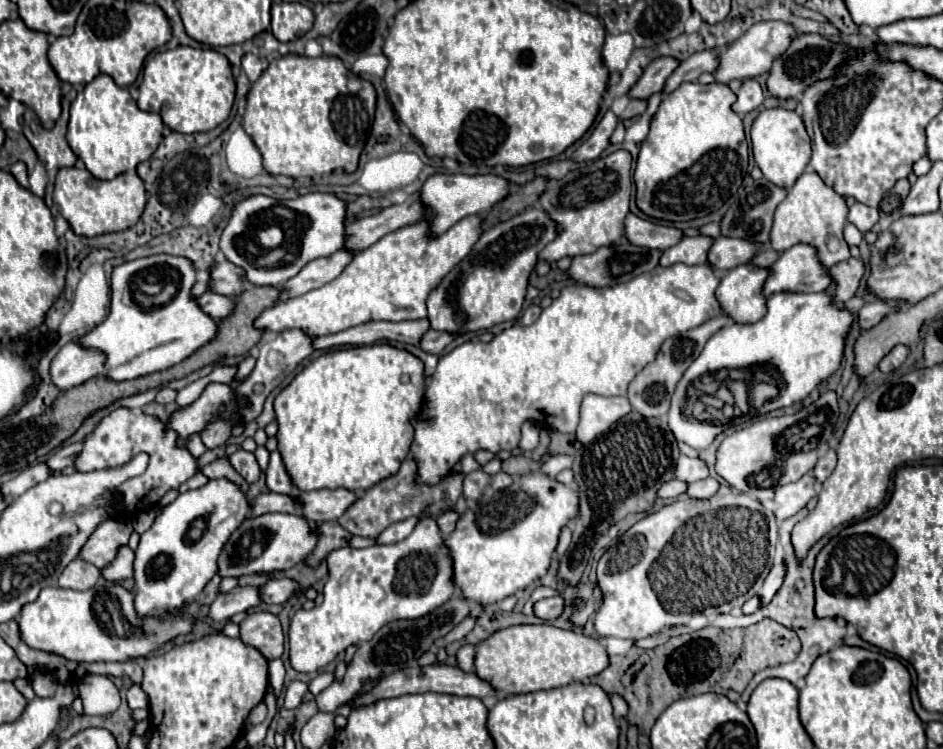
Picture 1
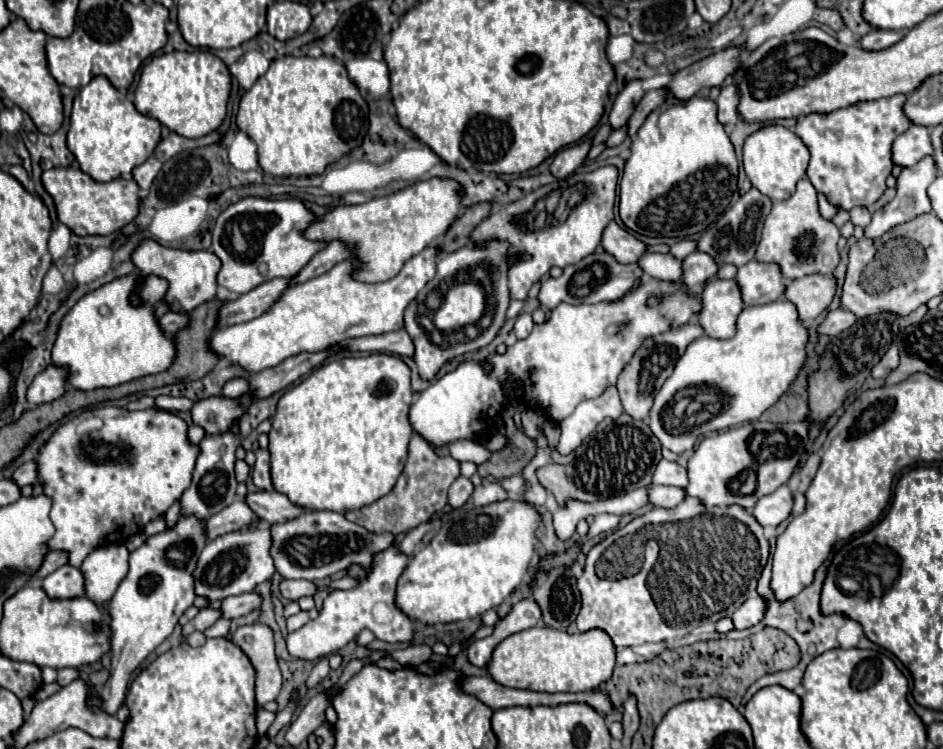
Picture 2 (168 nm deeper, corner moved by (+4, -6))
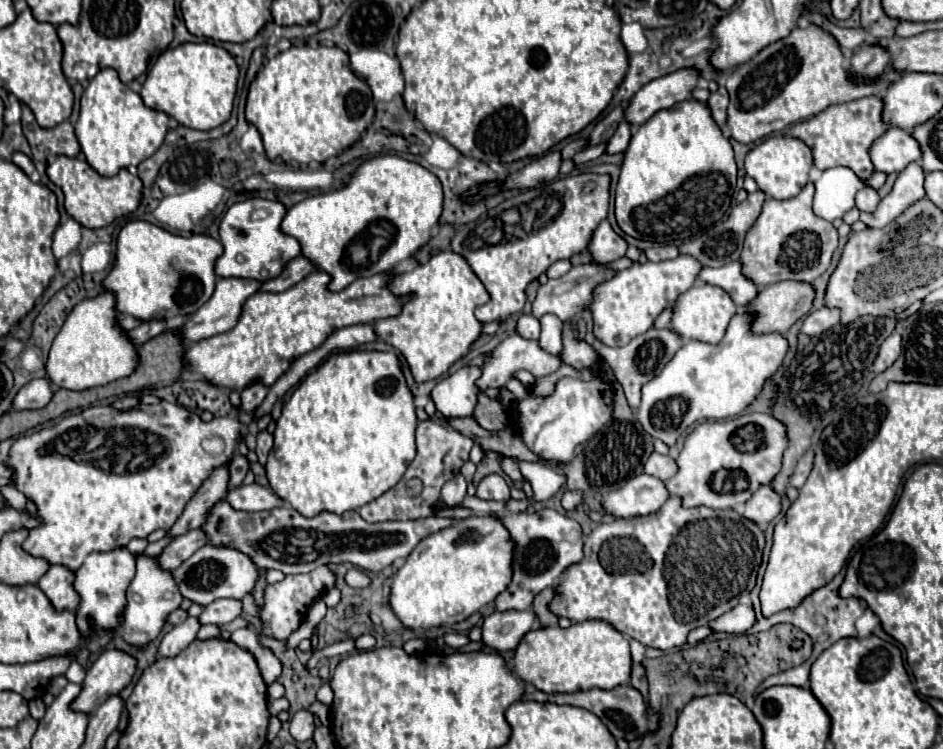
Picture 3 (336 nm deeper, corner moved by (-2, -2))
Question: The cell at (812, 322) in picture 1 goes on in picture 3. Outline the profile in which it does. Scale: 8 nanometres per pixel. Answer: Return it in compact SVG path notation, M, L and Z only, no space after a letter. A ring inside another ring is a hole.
M740 310L730 320L726 336L718 344L690 340L676 352L674 360L662 370L660 376L656 376L650 384L644 384L638 418L646 432L660 438L668 446L674 446L678 436L698 420L704 422L738 416L758 398L766 380L778 372L790 346L788 340L778 332L752 332L752 318L752 312ZM674 396L688 400L688 412L682 416L680 426L676 426L676 418L670 418L670 410L664 410L668 398Z

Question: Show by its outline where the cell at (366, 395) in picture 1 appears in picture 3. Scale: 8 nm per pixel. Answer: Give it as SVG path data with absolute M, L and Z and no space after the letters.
M350 350L350 352L340 352L340 354L332 354L328 356L314 372L310 372L300 386L292 392L290 400L284 404L282 408L282 416L276 422L276 432L274 432L274 448L268 456L266 462L266 476L270 480L270 488L282 498L286 500L294 510L298 510L304 516L316 516L322 510L328 512L348 512L348 510L358 510L364 504L380 498L384 492L388 492L390 488L394 488L400 478L404 476L408 464L414 460L416 456L416 444L414 444L414 430L416 430L418 418L416 418L416 408L412 402L412 392L406 386L406 378L402 372L402 364L400 358L394 352L376 352L376 350Z

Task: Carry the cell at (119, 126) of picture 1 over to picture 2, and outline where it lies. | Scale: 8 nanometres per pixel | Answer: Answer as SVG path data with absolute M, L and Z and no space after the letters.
M94 76L78 96L70 116L68 148L80 162L80 168L96 182L110 182L150 158L160 140L160 122L140 114L134 104L118 92L106 76Z

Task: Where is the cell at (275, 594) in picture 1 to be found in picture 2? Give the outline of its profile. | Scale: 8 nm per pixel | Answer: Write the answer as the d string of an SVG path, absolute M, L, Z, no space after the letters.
M246 592L246 594L240 594L240 596L228 596L222 600L222 606L220 606L220 612L222 612L222 618L240 618L244 616L246 612L252 612L260 606L260 596L254 594L254 592Z

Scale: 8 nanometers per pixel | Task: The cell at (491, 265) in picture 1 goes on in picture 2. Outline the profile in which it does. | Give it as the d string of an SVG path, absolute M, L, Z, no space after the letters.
M490 242L486 248L464 246L438 258L436 276L404 312L404 330L412 336L412 360L422 380L434 380L438 370L452 358L476 352L492 342L506 320L506 308L510 304L506 280L510 264L512 258L508 256L506 242Z

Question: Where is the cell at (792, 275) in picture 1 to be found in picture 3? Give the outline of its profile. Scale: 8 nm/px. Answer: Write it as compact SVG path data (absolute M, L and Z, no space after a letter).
M742 262L726 264L726 268L702 268L702 272L698 274L698 280L720 286L726 292L730 292L736 306L748 306L748 302L752 302L760 292L754 280L750 280L742 272Z

